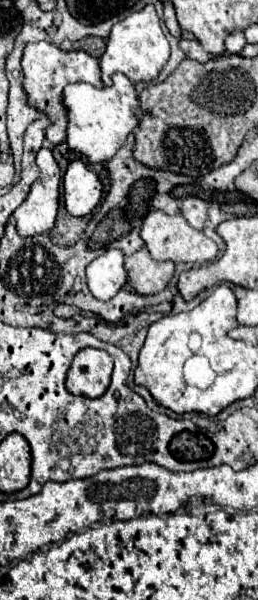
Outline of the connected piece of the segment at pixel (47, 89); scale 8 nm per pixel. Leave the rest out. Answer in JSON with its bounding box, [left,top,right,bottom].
[22,42,102,146]

